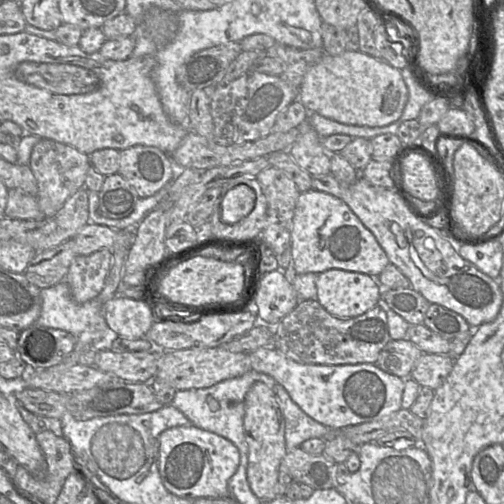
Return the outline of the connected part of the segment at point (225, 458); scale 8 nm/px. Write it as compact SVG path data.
M177 426L159 436L159 472L164 487L186 498L230 497L228 482L240 463L238 448L228 439L192 426Z

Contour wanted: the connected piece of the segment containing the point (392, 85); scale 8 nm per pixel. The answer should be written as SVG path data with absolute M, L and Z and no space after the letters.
M360 50L324 56L305 74L298 100L309 113L343 124L382 127L397 121L408 101L408 88L400 69Z

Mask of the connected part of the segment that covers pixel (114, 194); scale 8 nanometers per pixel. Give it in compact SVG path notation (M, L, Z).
M118 172L105 177L98 195L101 213L112 219L130 215L140 198L135 189Z

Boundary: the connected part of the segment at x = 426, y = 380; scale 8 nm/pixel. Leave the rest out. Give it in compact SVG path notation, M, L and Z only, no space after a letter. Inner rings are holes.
M423 353L415 363L410 377L420 386L439 388L450 374L455 359L450 355Z

